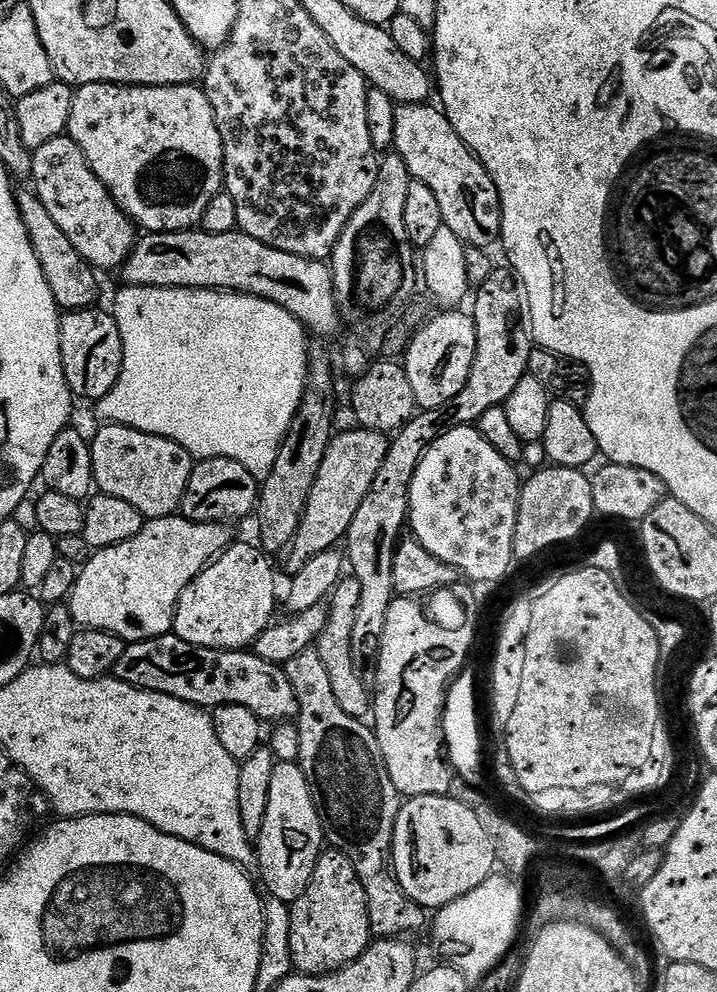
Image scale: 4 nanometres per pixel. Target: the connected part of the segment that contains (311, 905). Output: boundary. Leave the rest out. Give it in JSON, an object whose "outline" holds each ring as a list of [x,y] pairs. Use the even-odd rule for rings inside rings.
{"outline":[[[339,850],[321,851],[310,878],[310,886],[303,898],[291,909],[292,933],[288,945],[292,951],[292,963],[297,973],[306,976],[326,976],[353,964],[368,949],[372,936],[370,918],[364,920],[364,908],[368,905],[366,890],[352,865],[352,859]]]}

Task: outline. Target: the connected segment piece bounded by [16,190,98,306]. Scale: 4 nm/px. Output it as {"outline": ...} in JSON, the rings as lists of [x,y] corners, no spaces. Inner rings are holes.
{"outline":[[[22,190],[16,192],[16,206],[20,210],[20,217],[28,231],[30,242],[40,259],[40,265],[44,268],[47,285],[50,286],[51,293],[57,305],[66,306],[69,300],[80,300],[76,302],[92,302],[98,294],[98,277],[97,269],[84,262],[82,255],[74,250],[74,246],[67,240],[66,234],[50,218],[50,210],[42,206],[42,202],[36,197],[35,191]]]}

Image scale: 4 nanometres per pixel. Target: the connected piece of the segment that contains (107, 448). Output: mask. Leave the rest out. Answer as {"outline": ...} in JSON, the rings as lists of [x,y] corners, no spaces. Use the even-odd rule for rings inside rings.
{"outline":[[[111,422],[90,440],[94,484],[103,495],[130,502],[145,518],[168,518],[181,507],[192,477],[194,457],[181,444]]]}

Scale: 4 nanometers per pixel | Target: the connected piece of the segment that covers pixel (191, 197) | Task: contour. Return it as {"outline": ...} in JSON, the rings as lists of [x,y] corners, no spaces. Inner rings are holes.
{"outline":[[[88,83],[79,85],[76,95],[71,99],[67,117],[67,135],[72,137],[73,142],[82,150],[86,162],[92,168],[92,172],[108,187],[116,205],[124,211],[125,216],[131,218],[137,225],[149,233],[153,232],[176,232],[195,229],[205,218],[200,215],[200,204],[206,204],[208,192],[212,188],[225,187],[224,183],[224,132],[219,123],[212,102],[207,93],[201,91],[192,84],[167,84],[167,85],[123,85],[112,83]]]}

